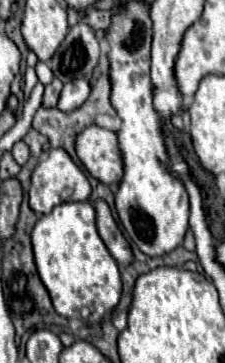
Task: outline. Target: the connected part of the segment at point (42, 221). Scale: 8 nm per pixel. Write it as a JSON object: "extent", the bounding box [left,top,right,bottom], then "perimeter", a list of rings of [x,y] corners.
{"extent":[31,202,121,326],"perimeter":[[[63,202],[53,208],[51,214],[45,214],[37,220],[31,230],[31,244],[35,254],[35,266],[41,282],[45,284],[55,312],[63,318],[83,320],[87,326],[99,324],[105,320],[105,314],[113,312],[121,298],[121,274],[115,258],[105,248],[103,240],[95,228],[95,210],[91,202]]]}

